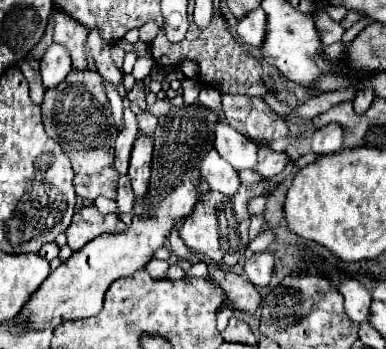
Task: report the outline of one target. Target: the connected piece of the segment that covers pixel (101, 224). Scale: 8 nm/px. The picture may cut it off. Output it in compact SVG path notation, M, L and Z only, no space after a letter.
M89 204L83 206L71 220L69 228L65 230L67 236L67 246L77 252L77 248L83 248L89 240L101 236L101 234L109 234L109 232L123 232L125 224L115 216L115 214L99 214L99 210Z

